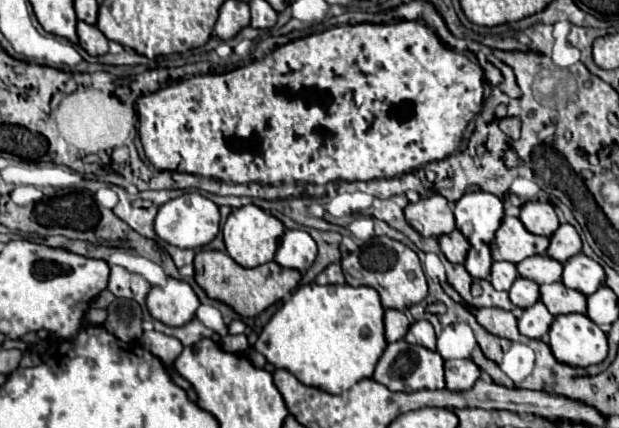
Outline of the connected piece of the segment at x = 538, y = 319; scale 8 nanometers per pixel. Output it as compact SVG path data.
M538 301L532 307L524 309L524 315L518 321L518 327L520 327L522 335L532 337L532 339L540 339L542 335L548 333L552 321L554 321L554 317L550 315L550 311L544 307L544 303Z

